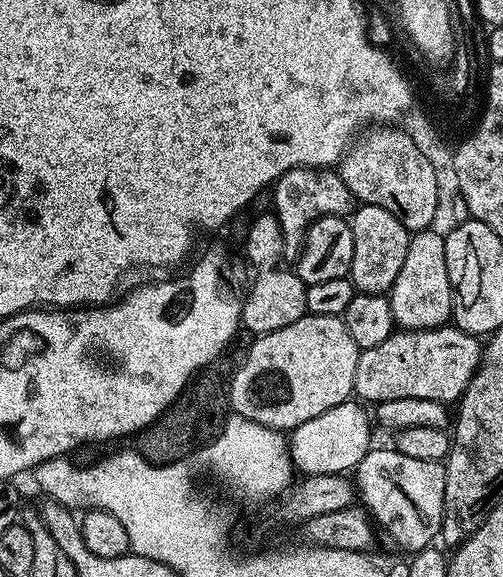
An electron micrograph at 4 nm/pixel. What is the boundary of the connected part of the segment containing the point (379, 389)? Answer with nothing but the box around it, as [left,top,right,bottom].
[352,326,481,406]

